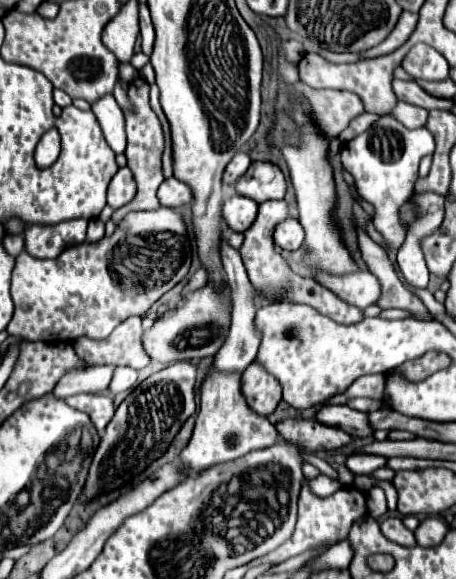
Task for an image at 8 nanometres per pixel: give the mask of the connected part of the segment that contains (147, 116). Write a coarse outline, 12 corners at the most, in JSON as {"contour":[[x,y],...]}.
{"contour":[[128,86],[134,106],[126,114],[126,158],[138,192],[112,214],[156,210],[164,182],[164,134],[148,102],[150,86]]}

